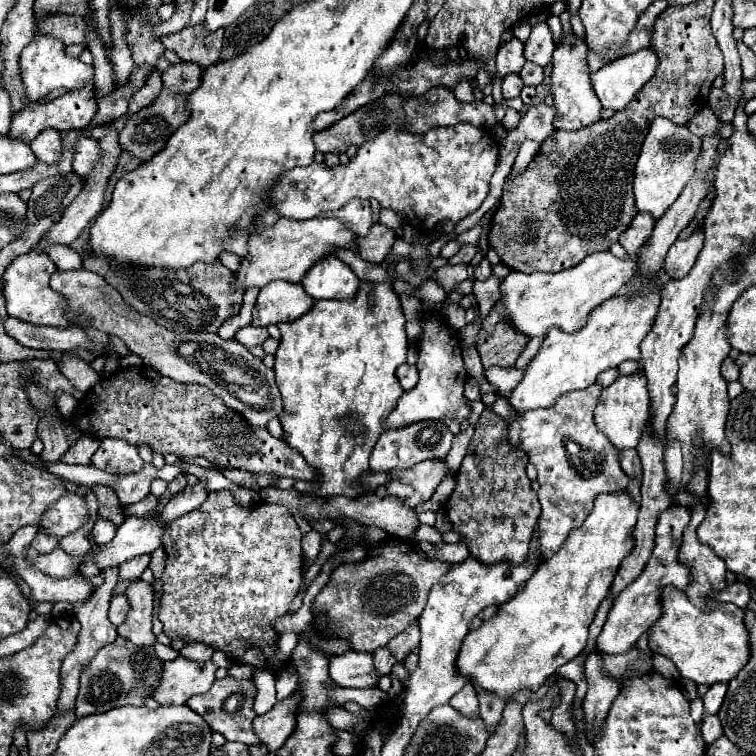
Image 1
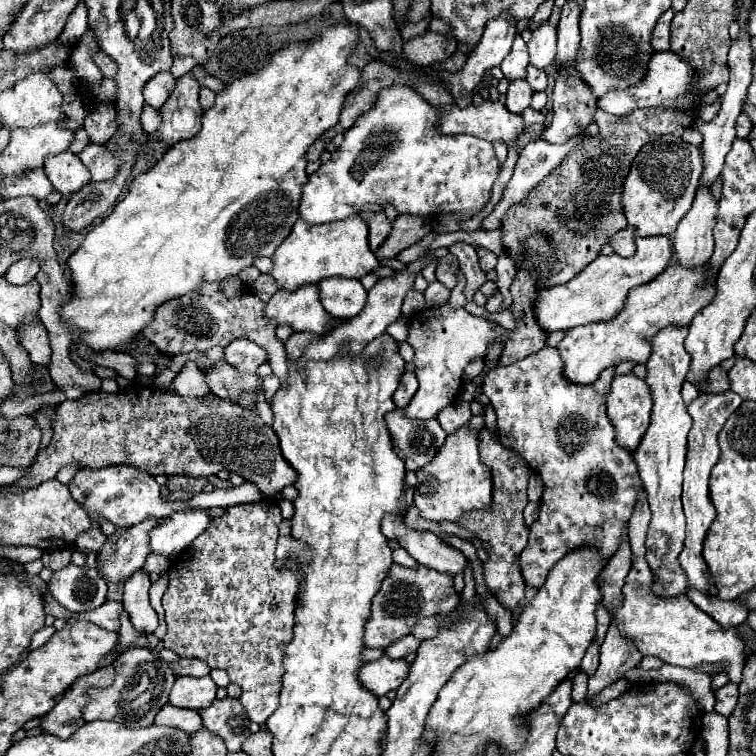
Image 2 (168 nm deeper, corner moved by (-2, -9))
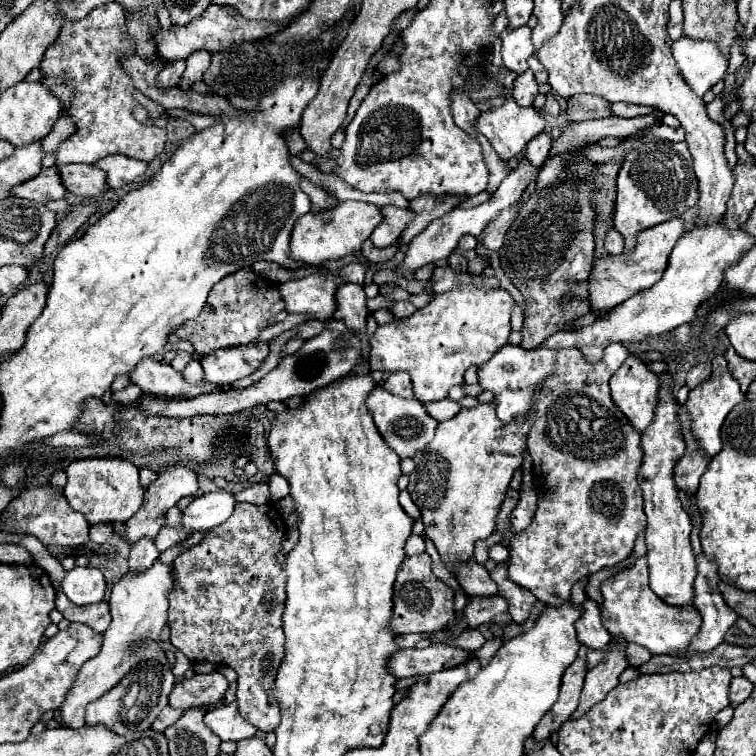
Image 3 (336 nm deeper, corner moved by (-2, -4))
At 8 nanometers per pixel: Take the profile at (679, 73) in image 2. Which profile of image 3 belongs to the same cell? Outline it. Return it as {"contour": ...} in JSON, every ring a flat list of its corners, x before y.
{"contour":[[683,36,681,40,673,42,671,50,681,76,697,96,703,96,719,80,723,80,729,66,729,58,711,40,701,42]]}

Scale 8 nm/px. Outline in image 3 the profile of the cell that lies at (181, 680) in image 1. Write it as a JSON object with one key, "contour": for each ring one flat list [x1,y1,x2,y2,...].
{"contour":[[221,672,211,674,195,674,189,680,177,684,169,694,171,708,193,708,193,706,211,706,223,700,229,682]]}

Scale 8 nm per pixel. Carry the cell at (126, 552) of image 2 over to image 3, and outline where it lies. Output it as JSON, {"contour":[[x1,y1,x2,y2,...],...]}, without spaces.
{"contour":[[167,466,155,482,151,482,151,486,145,490,145,500,143,500,143,506,139,508,139,512,127,520,127,538,129,538,129,544,137,542,139,538,147,536,147,538,155,538,157,532,163,528,163,520,165,520,165,514,171,506,175,506,175,502,179,498,185,498,185,496,195,496,197,494,197,474,189,468,189,466]]}

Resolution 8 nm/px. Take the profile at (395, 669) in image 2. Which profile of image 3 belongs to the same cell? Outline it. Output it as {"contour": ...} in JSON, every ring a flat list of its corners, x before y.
{"contour":[[431,644,429,648,405,648,399,650,391,660,389,660,389,672,395,678,411,678,411,676,421,676,421,674,431,674,431,672,439,672,445,668,455,668,459,664,465,664,467,660,473,658,473,652,465,652,463,648,451,648,449,644]]}

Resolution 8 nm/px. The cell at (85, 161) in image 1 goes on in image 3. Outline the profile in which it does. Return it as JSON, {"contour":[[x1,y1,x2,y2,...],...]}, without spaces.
{"contour":[[113,154,113,156,107,156,103,160,99,160,95,164,97,168,105,170,107,174,107,184,117,190,117,188,123,188,131,182,135,182,137,178,141,178,147,170,147,164,141,162,141,160,135,160,135,158,129,158,129,156,123,156,123,154]]}

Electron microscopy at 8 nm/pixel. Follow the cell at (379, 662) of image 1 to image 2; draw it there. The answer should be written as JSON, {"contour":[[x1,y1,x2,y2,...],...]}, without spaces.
{"contour":[[407,635,407,637,395,641,393,645,389,645,389,647,385,649,385,653,387,653,389,659,401,659,401,657,407,657,409,653,415,653,419,645,421,645,419,639,415,639,413,635]]}

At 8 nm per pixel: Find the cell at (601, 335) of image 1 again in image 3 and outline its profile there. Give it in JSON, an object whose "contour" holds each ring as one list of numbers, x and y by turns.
{"contour":[[719,218,713,224,695,226,689,232,685,232,675,244,669,258,669,266,657,284,643,292,637,292,635,296,613,308,611,314,601,316,593,324,571,332,557,332,549,336,541,346,555,350,579,348,585,354,587,362,595,364,603,358,603,350,611,342,641,342,647,336,659,336,675,330,681,324,693,322,697,316,697,308,701,308,703,302,707,302,713,294,719,292,725,268,733,266,753,246,755,238,745,234,743,228,729,230,723,224,723,218]]}

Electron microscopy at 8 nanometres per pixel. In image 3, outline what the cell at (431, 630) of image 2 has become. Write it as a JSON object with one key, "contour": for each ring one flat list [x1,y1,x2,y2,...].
{"contour":[[469,596,465,606,465,618,469,622,469,628,477,628,483,622,491,622,495,614,507,612,507,608,509,608,509,602,501,596,491,596,491,598]]}

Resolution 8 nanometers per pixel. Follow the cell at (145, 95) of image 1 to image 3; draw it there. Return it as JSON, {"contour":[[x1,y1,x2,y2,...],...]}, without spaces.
{"contour":[[175,60,175,62,169,62,157,76,157,82,161,84,161,88,169,88,169,86,177,86,181,76,183,76,183,70,185,70,185,60]]}

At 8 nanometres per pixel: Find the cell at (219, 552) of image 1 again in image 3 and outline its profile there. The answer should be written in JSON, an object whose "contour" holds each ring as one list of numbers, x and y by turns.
{"contour":[[239,502,235,506,233,516,225,524,211,528,197,546,185,550,181,556,175,558,173,568,177,586,169,594,171,644,179,648,191,662,213,662,237,670,239,712,245,720,249,720,263,732,275,732,281,720,277,704,269,700,269,692,273,690,273,680,277,678,277,664,281,664,281,656,285,654,283,652,285,636,281,632,281,616,287,600,285,570,277,560,285,532,287,532,285,522,277,514,273,504,255,506]]}

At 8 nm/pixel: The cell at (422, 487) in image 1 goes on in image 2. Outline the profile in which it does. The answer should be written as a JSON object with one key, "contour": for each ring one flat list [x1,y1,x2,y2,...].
{"contour":[[461,427,447,437,437,457,431,461,431,469,419,469,419,483,415,487,413,505,423,519,429,521,457,521,471,509,485,509,491,503,491,473,479,461,477,431]]}

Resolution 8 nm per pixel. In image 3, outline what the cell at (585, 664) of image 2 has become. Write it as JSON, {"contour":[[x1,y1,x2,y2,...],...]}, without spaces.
{"contour":[[587,598,583,604,583,614,581,618,575,622,577,628,577,638,581,644,585,644,591,650,597,648,605,648,611,642,611,634,603,628,601,624,601,612,599,612,599,604,591,598]]}

